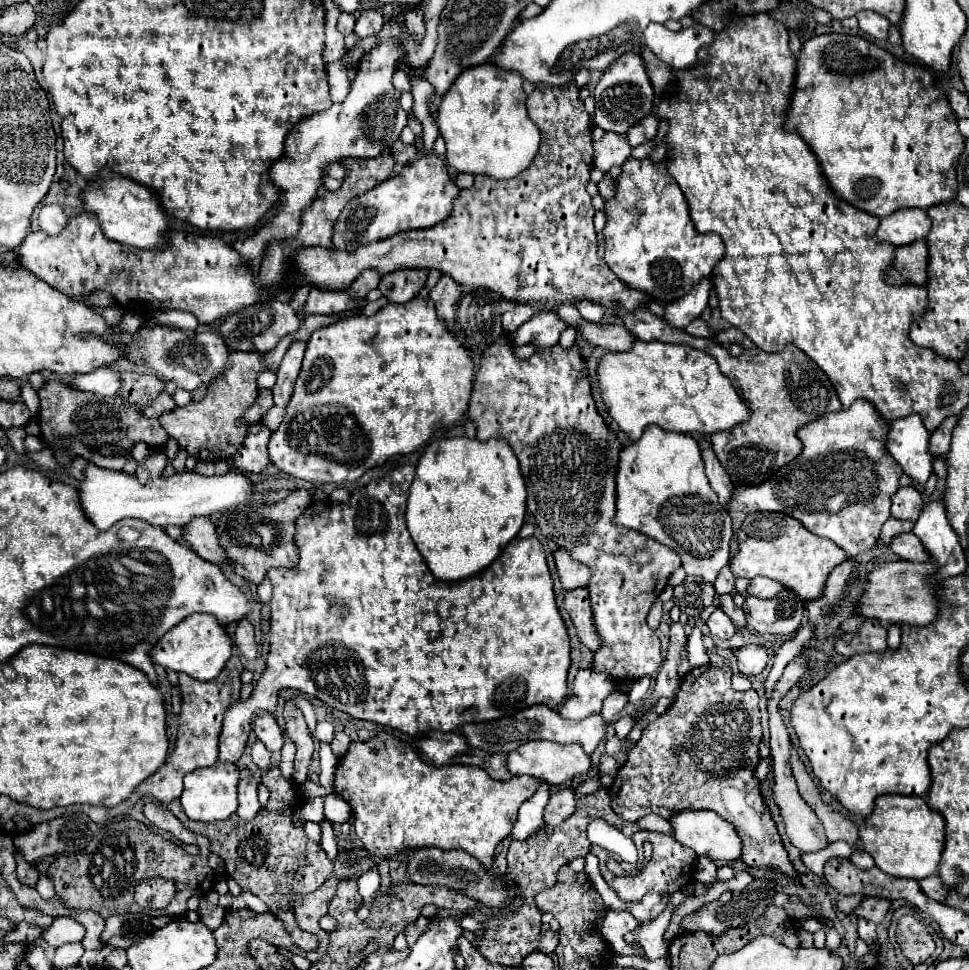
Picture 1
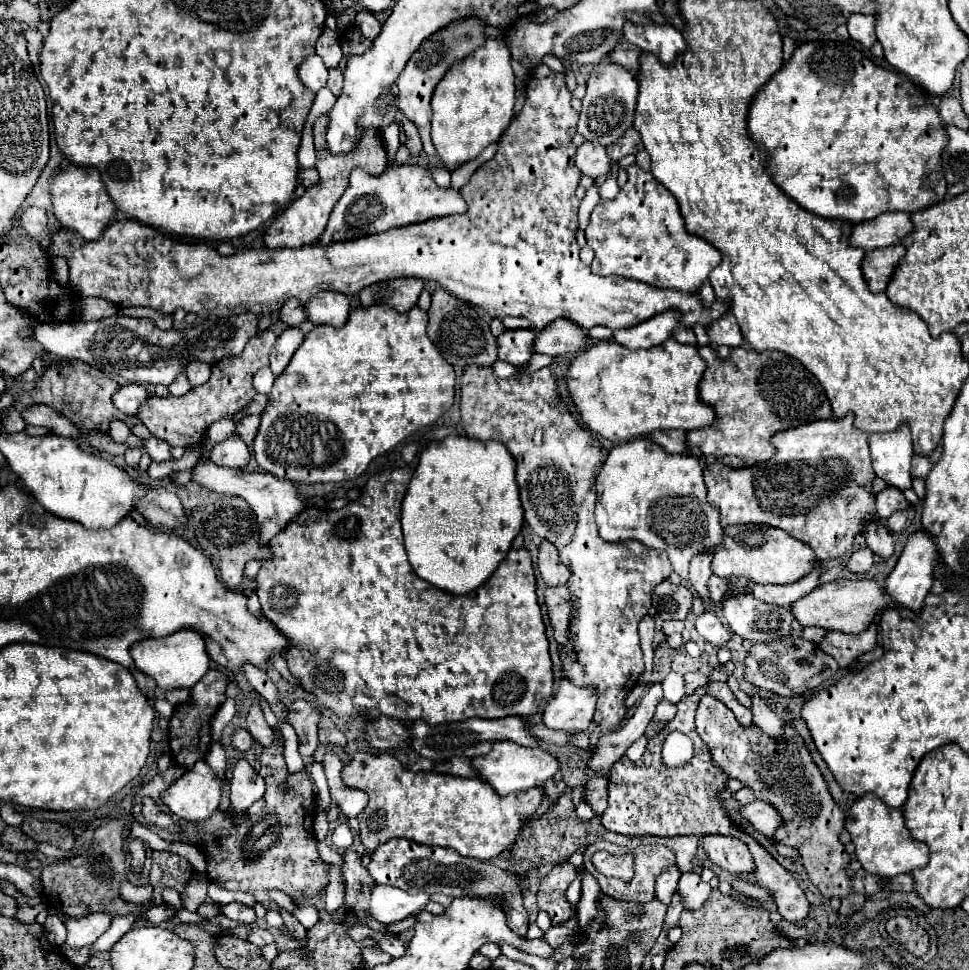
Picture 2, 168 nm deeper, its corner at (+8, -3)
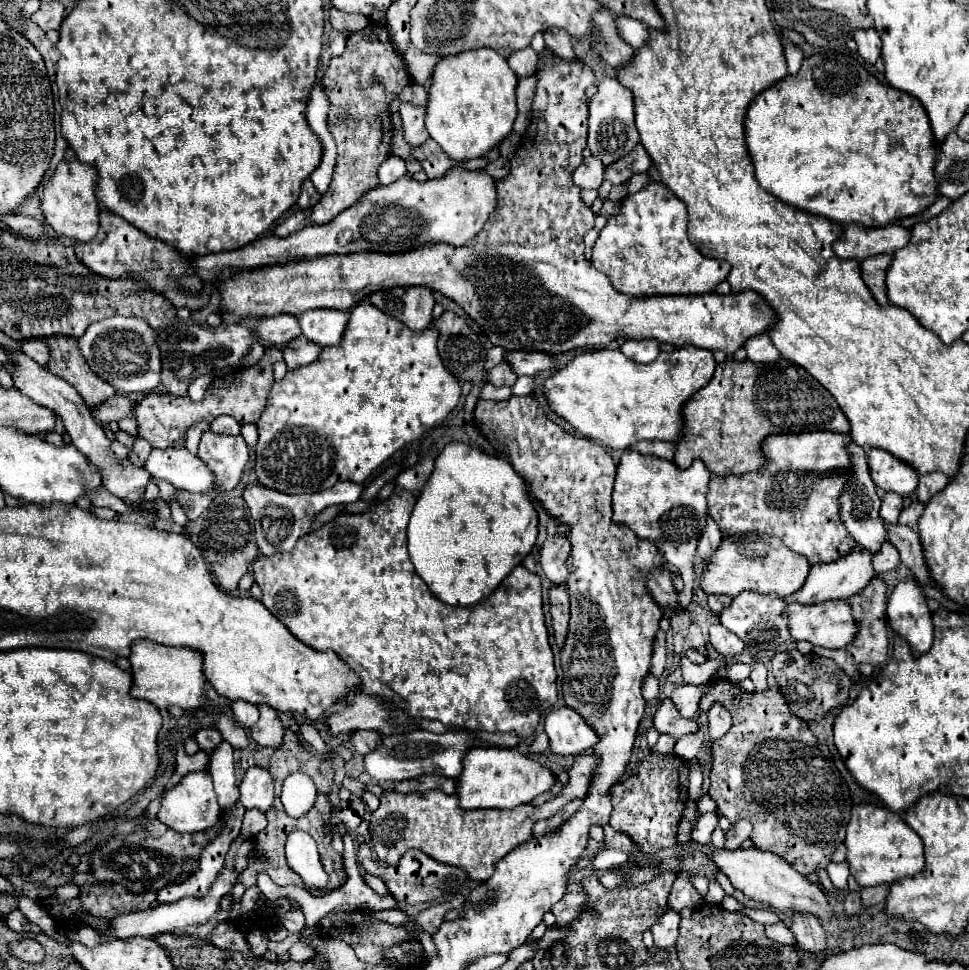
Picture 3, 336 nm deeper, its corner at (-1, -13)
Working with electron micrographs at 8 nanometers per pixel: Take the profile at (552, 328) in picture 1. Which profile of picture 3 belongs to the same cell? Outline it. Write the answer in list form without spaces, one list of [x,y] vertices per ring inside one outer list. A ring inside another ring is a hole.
[[[502,360],[498,366],[494,366],[488,372],[488,382],[492,382],[494,386],[514,386],[518,376],[514,376],[514,372],[510,372],[510,364],[506,364],[506,360]]]

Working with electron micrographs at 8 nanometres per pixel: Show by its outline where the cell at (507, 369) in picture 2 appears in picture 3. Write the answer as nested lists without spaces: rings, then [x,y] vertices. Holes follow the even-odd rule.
[[[486,384],[480,392],[480,398],[486,400],[508,400],[512,396],[512,388],[510,386],[494,386],[494,384]]]

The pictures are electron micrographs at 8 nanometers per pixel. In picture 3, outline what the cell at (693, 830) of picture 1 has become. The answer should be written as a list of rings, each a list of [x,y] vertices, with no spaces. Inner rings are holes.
[[[694,842],[695,848],[716,862],[718,870],[722,870],[732,886],[736,890],[740,890],[744,896],[756,900],[756,902],[764,902],[770,904],[778,910],[792,910],[792,912],[810,912],[816,918],[830,918],[832,916],[832,908],[828,906],[826,894],[812,884],[806,876],[794,872],[794,868],[790,868],[790,864],[786,864],[786,860],[782,860],[780,856],[776,856],[774,852],[762,852],[760,848],[736,848],[736,850],[722,850],[714,846],[704,846]]]

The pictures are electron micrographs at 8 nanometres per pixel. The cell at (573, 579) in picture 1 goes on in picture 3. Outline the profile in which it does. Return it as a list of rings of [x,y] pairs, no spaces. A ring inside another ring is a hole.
[[[564,534],[546,540],[542,546],[540,566],[554,584],[566,584],[568,580],[568,568],[566,568],[566,560],[570,556],[568,552],[570,552],[570,542]]]

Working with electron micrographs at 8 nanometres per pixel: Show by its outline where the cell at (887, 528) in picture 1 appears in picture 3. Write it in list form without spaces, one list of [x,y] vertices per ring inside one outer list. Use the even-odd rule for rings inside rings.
[[[912,502],[912,506],[910,508],[906,508],[906,510],[902,510],[902,514],[900,514],[900,524],[902,526],[908,526],[908,528],[912,528],[914,532],[918,532],[918,518],[922,516],[922,512],[924,512],[924,504],[918,504],[918,502]]]

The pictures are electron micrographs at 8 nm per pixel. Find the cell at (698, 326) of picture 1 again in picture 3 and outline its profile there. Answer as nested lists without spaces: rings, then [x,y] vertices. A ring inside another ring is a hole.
[[[766,334],[748,338],[744,342],[744,350],[748,354],[748,360],[752,362],[774,362],[780,358],[780,352],[774,348],[774,344]]]

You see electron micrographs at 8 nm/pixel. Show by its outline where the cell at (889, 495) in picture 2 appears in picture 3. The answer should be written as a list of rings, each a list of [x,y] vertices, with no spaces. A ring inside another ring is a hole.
[[[884,494],[880,516],[886,524],[898,524],[898,516],[902,512],[902,496],[898,494]]]

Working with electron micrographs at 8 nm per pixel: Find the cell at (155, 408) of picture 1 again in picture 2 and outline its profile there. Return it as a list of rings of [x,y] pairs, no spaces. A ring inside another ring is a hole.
[[[125,384],[125,386],[121,386],[121,388],[113,394],[111,402],[113,402],[113,406],[115,406],[119,412],[123,412],[123,414],[127,414],[127,416],[135,416],[139,404],[145,402],[147,398],[149,398],[147,388],[143,388],[143,386],[139,386],[139,384]]]

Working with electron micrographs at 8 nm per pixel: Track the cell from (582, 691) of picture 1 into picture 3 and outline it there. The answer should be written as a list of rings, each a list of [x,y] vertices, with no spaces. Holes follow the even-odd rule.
[[[568,706],[556,708],[546,716],[546,734],[554,754],[582,754],[598,742],[598,734],[582,716]]]

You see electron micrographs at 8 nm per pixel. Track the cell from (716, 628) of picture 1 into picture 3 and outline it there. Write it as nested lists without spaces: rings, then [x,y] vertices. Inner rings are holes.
[[[722,624],[710,626],[710,644],[724,658],[736,656],[736,654],[740,654],[744,650],[744,642],[736,634],[732,634],[730,630],[726,630]]]

